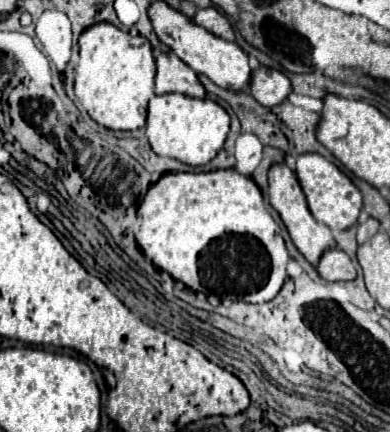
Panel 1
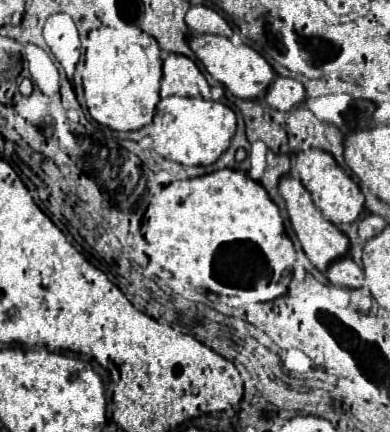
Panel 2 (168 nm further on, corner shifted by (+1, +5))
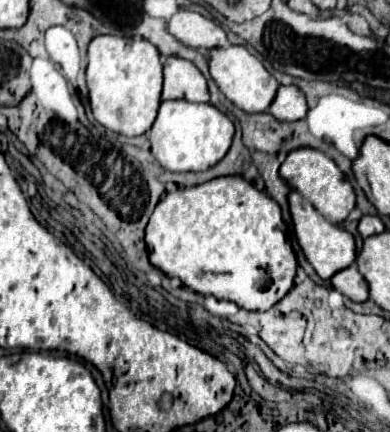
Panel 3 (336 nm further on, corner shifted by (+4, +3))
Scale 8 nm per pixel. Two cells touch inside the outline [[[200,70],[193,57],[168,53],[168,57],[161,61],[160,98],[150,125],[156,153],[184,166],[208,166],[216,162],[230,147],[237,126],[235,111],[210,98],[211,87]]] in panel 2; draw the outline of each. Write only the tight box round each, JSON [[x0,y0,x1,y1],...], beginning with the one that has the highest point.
[[160,53,211,98],[150,95,237,166]]

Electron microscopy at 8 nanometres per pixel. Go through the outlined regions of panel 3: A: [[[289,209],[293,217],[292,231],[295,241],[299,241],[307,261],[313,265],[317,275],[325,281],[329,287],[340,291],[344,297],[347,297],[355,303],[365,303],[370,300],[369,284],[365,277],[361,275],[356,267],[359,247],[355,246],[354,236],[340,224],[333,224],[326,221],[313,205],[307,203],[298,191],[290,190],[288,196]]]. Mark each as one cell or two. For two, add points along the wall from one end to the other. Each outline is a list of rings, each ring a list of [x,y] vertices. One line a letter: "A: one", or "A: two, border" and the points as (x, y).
A: two, border (355, 264), (339, 270), (328, 283)

